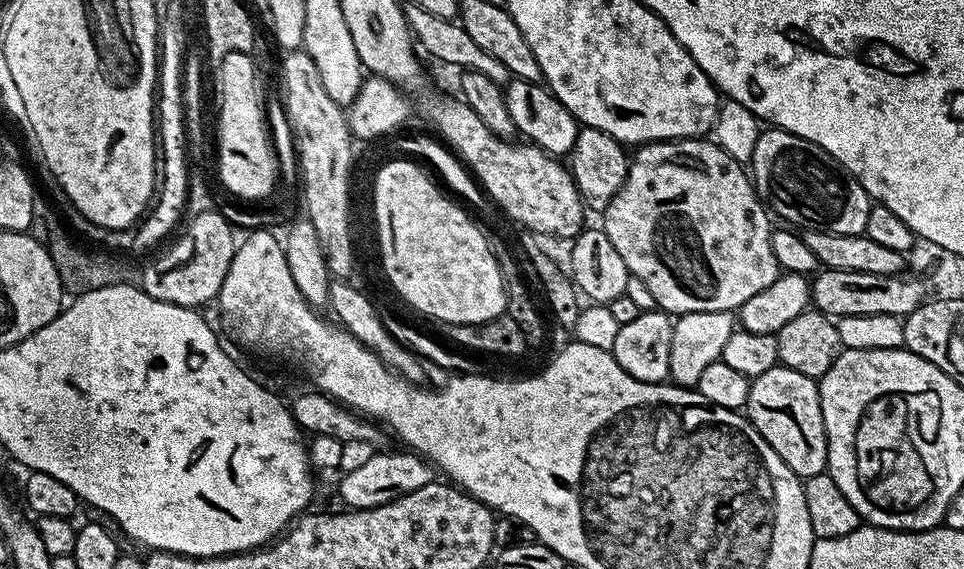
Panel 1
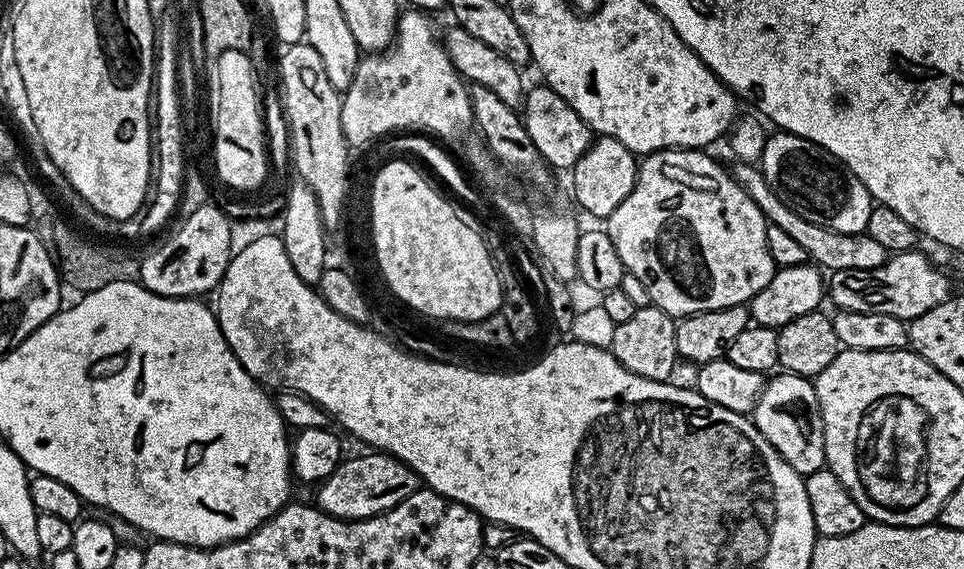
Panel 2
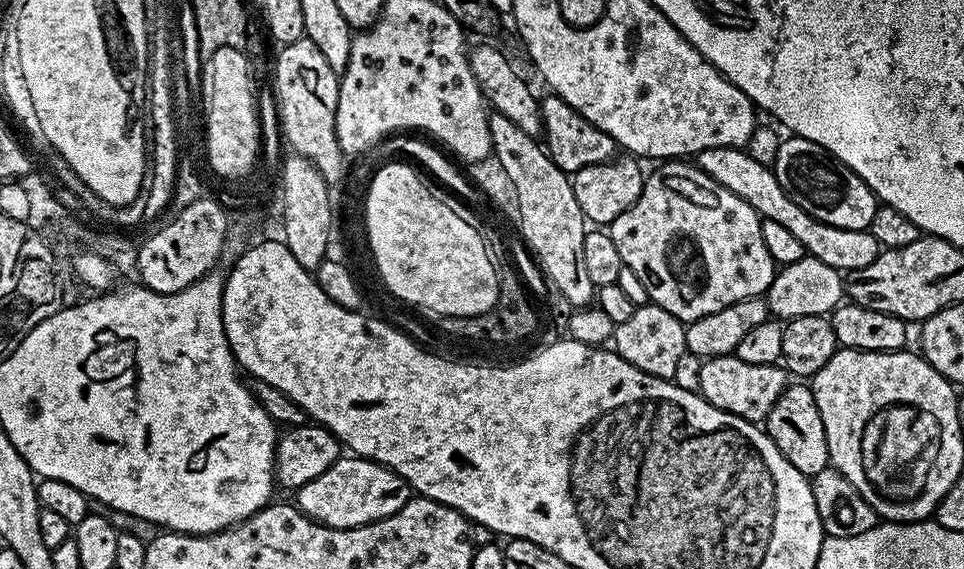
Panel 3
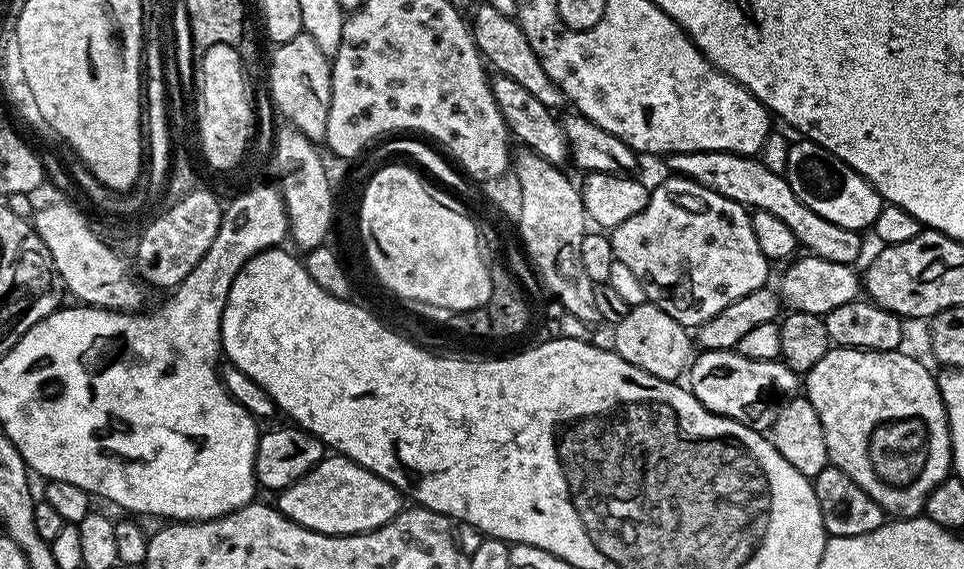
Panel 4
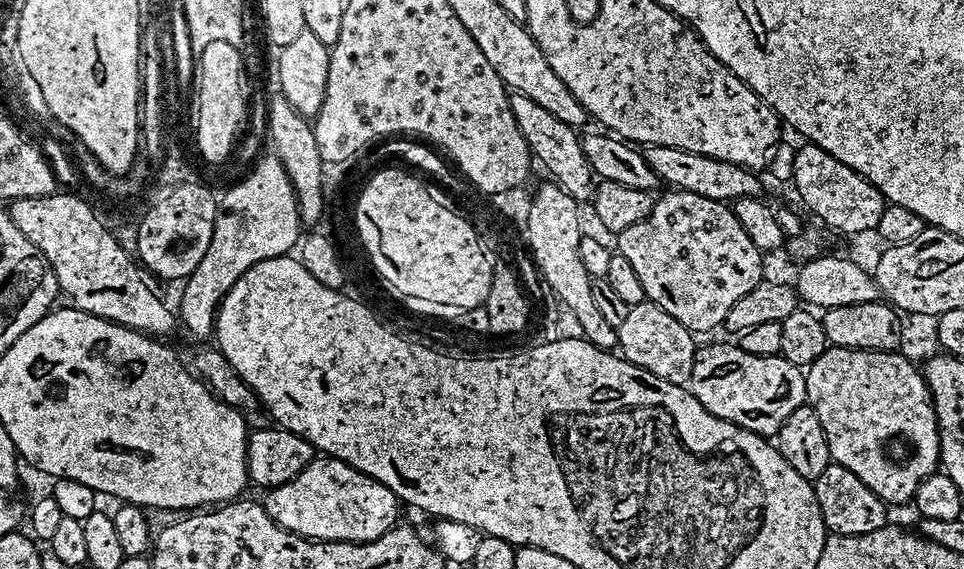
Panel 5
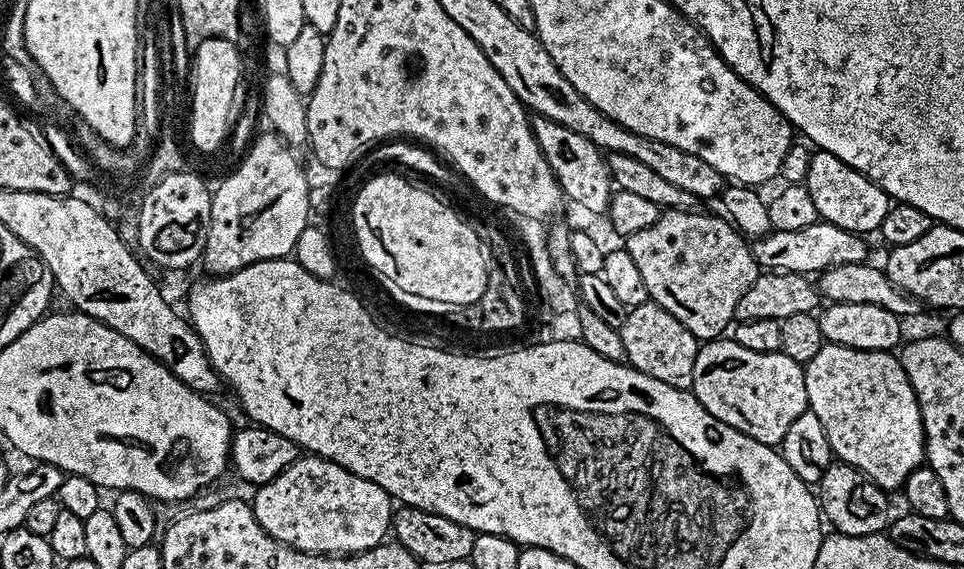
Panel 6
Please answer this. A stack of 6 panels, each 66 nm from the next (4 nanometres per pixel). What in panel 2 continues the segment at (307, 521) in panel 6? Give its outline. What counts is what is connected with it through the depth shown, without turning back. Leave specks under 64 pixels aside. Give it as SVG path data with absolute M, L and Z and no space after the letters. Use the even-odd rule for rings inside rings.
M372 450L367 454L369 456L345 459L319 485L320 493L315 503L326 514L336 516L339 520L365 520L398 506L398 502L410 498L410 494L422 487L420 477L401 460L389 456L387 452Z

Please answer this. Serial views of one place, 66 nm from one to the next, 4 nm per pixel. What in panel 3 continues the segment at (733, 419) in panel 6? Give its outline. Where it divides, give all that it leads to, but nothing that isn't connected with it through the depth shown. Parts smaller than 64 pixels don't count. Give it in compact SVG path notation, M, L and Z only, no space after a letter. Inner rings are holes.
M714 356L703 361L700 368L700 385L698 391L705 400L709 400L715 408L726 410L754 425L767 421L774 402L784 393L786 372L776 364L766 366L750 366L750 362L742 362L735 356Z

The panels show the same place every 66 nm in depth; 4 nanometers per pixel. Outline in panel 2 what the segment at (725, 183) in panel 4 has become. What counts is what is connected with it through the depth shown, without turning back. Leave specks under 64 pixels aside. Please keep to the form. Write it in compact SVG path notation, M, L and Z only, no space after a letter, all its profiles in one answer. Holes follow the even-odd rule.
M737 163L735 167L736 181L746 190L746 194L750 194L750 198L756 203L758 210L762 210L764 219L769 224L786 230L786 234L792 235L802 246L802 250L806 250L809 261L815 262L821 269L831 270L832 272L838 270L874 270L888 260L890 253L882 250L882 246L878 242L874 242L874 238L870 238L863 232L842 234L838 230L823 228L799 216L793 208L780 201L778 194L774 194L774 190L770 190L770 186L759 166Z

